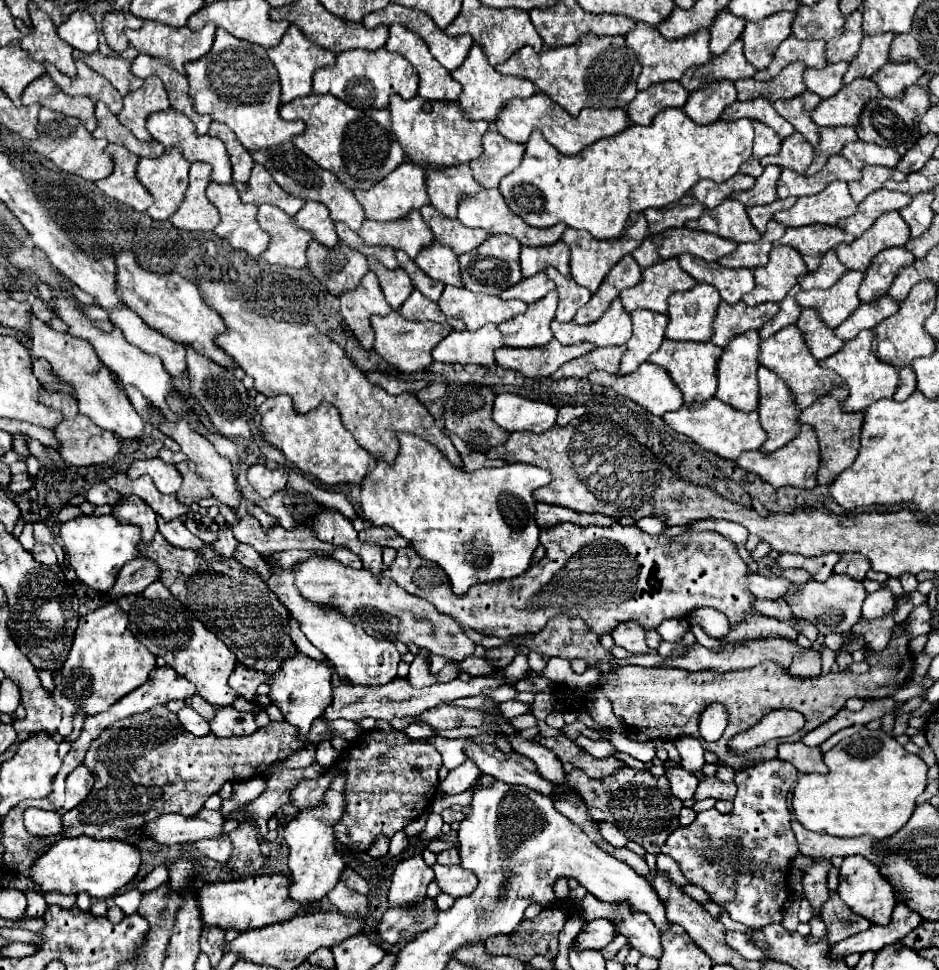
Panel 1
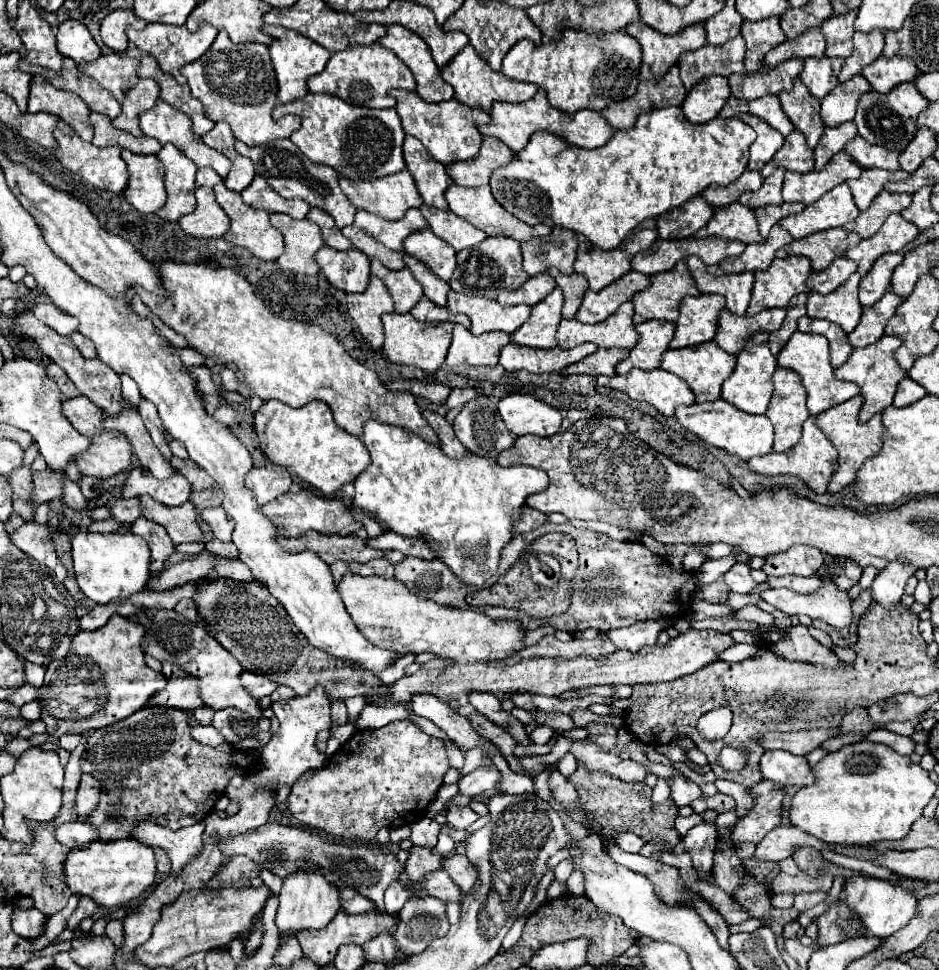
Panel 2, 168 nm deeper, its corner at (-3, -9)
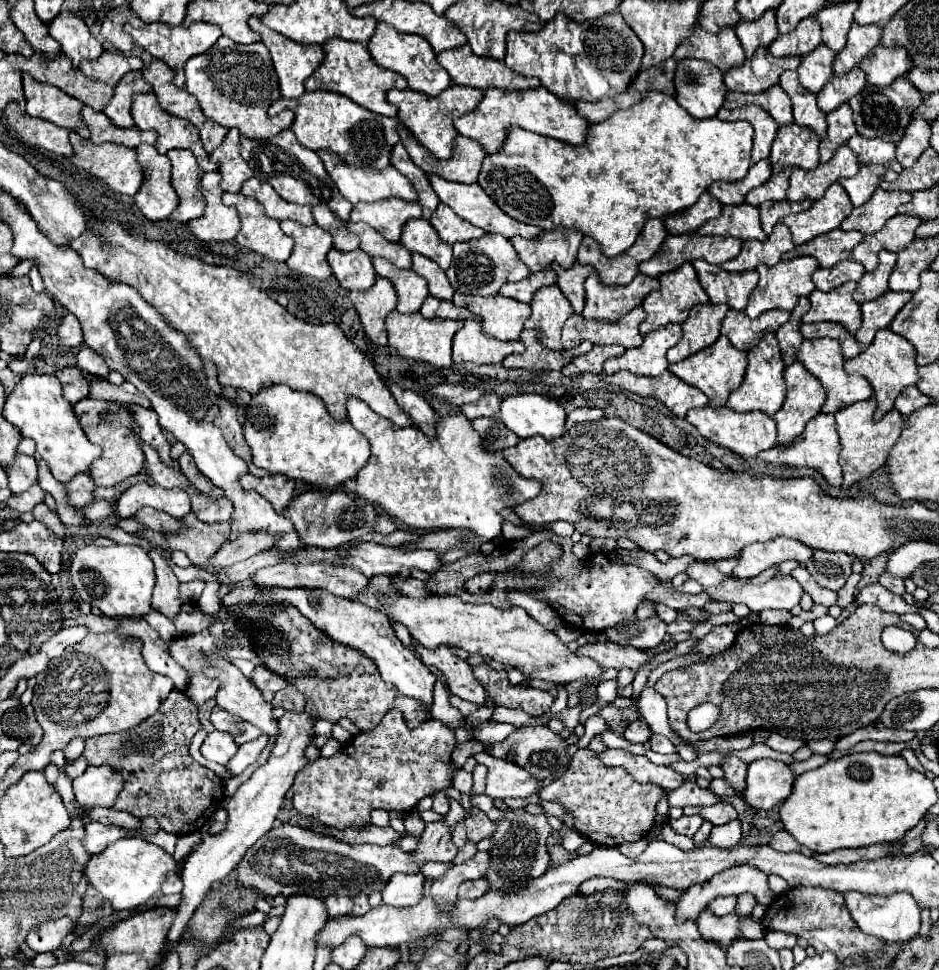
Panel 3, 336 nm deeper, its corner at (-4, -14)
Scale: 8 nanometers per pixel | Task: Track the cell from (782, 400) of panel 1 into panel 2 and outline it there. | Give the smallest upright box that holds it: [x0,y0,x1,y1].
[765,367,809,453]

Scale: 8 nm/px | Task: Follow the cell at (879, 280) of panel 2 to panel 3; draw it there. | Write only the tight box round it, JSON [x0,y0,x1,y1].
[854,250,896,304]

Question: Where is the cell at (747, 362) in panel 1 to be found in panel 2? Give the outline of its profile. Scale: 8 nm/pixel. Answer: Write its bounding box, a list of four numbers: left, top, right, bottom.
[721,333,777,413]

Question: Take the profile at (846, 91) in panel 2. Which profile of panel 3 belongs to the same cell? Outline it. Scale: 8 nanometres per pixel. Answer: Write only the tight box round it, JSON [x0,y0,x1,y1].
[816,68,866,114]

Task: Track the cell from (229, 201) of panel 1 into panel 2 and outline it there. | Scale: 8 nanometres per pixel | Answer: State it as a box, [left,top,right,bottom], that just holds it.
[215,181,285,261]

